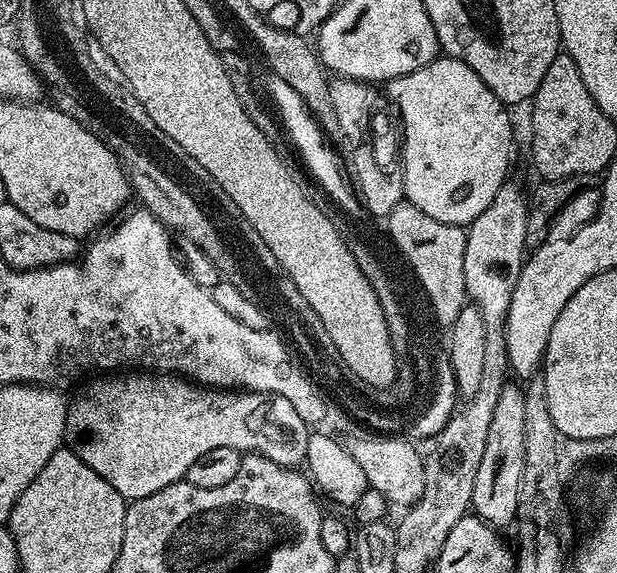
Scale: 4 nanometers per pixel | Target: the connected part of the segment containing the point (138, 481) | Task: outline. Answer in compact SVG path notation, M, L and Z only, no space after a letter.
M151 371L99 375L91 380L82 386L84 389L75 398L70 398L65 441L81 460L89 463L89 467L93 467L93 471L97 471L97 475L108 481L128 502L153 495L153 491L161 491L161 487L184 480L189 467L193 467L201 455L214 451L216 447L233 447L244 455L260 453L265 459L287 469L299 469L306 462L309 427L301 415L297 415L293 403L276 393L204 387L178 375L156 375Z

